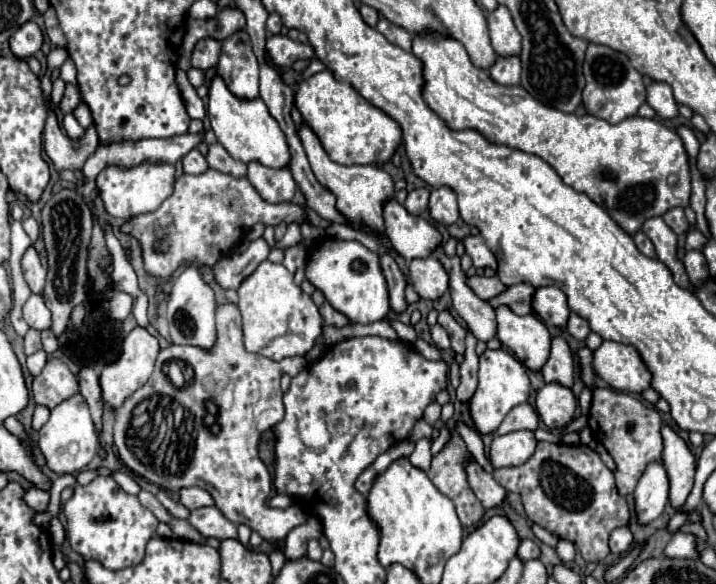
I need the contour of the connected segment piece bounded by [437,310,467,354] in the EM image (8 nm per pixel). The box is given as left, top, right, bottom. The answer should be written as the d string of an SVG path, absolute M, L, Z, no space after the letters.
M443 310L443 312L439 312L439 320L437 320L445 330L447 330L447 334L449 334L449 338L451 338L451 348L457 352L457 354L463 354L463 350L465 350L465 328L447 312L447 310Z

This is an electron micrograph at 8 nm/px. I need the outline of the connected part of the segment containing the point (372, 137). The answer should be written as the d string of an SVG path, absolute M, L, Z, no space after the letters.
M323 70L303 80L295 92L295 106L305 124L317 134L329 158L337 164L385 164L401 144L401 126L365 100L349 82L335 80L331 70Z

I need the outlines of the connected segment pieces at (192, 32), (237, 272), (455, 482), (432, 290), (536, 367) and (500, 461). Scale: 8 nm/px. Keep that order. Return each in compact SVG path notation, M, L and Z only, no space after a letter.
M225 8L221 12L217 12L215 18L207 18L207 20L187 20L187 32L179 50L179 62L177 66L181 70L189 70L191 68L191 50L195 48L195 44L201 38L215 38L219 42L223 42L225 38L229 38L231 34L239 32L245 28L245 18L243 12L237 8Z
M257 238L249 244L249 248L241 254L235 254L233 258L221 258L213 272L215 280L221 288L237 288L263 260L267 260L271 252L271 246L265 242L265 238Z
M453 430L453 432L451 432L451 438L449 438L449 442L447 442L447 446L445 446L439 454L433 456L431 468L427 470L427 476L429 476L429 480L437 486L437 490L443 492L445 496L449 496L449 498L455 502L457 516L459 516L459 520L461 520L463 526L471 526L471 524L479 522L479 520L483 518L483 514L485 514L485 508L481 506L481 502L477 500L477 496L473 494L473 490L471 490L471 486L469 486L469 482L467 482L467 472L465 472L465 468L467 468L469 462L471 462L471 452L467 450L463 438Z
M435 256L415 258L409 264L409 278L413 290L425 300L437 300L449 286L449 274Z
M507 306L497 308L497 322L497 338L501 344L507 346L507 350L511 350L529 370L539 372L551 352L551 334L547 326L535 314L517 316Z
M519 430L519 432L509 432L503 436L495 436L489 452L489 460L493 468L503 468L503 466L521 466L531 458L535 452L537 440L531 430Z

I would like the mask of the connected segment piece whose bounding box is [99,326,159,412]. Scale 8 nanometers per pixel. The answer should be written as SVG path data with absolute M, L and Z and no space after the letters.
M137 326L135 330L131 330L125 336L121 358L115 364L105 366L101 370L101 374L99 374L99 386L101 386L101 394L103 394L103 410L117 412L119 406L123 406L123 402L149 380L149 376L153 372L153 364L155 364L157 354L159 354L157 338L151 336L145 328Z

